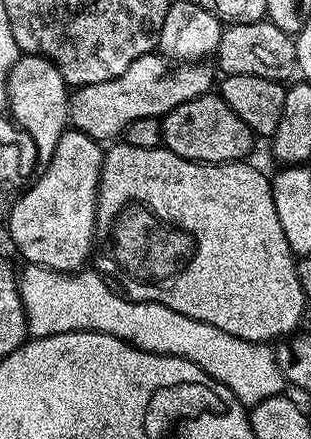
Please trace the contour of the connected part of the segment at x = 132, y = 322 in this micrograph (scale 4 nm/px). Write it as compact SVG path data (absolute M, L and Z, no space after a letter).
M24 265L18 271L19 295L27 321L27 332L31 338L44 338L58 334L72 334L88 330L98 334L117 336L130 346L139 350L148 350L151 354L168 354L174 358L184 358L195 362L213 380L225 384L233 396L248 408L261 404L261 400L269 400L284 389L283 371L279 369L276 351L265 342L250 342L237 336L229 336L221 332L221 328L213 328L201 320L193 320L189 316L181 316L181 312L173 312L173 308L165 308L160 302L137 302L134 298L124 296L104 275L98 272L60 272L44 266Z

